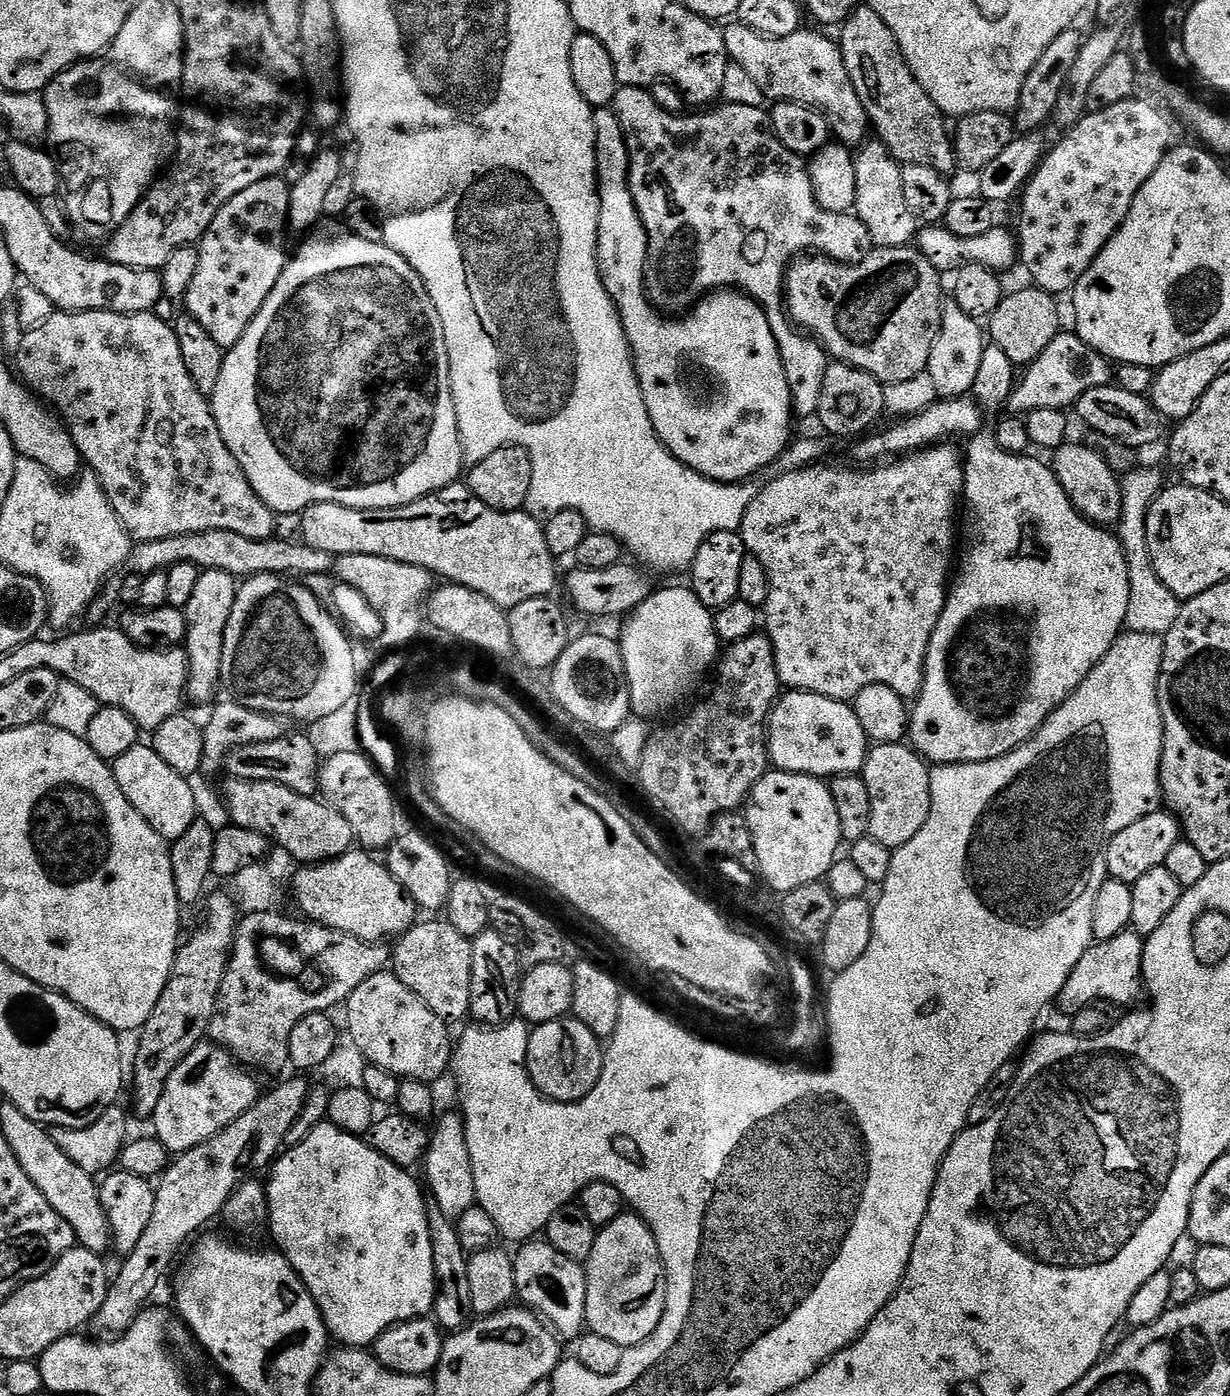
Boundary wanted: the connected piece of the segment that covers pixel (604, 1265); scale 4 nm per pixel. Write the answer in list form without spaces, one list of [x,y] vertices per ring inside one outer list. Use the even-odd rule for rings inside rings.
[[[625,1214],[599,1229],[594,1250],[586,1261],[586,1271],[586,1324],[591,1332],[610,1338],[610,1342],[618,1342],[618,1346],[626,1350],[654,1334],[666,1306],[666,1278],[658,1242],[654,1242],[654,1234],[641,1216]]]

